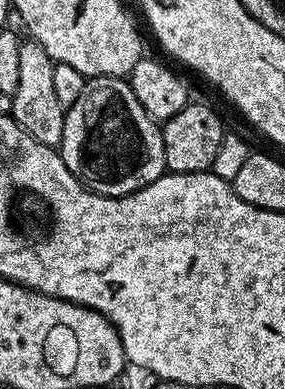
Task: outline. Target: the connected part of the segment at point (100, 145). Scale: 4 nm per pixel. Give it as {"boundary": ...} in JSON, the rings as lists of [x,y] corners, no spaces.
{"boundary":[[[94,76],[85,83],[82,94],[66,109],[64,129],[58,145],[60,157],[77,180],[99,196],[129,196],[165,175],[164,134],[161,125],[142,110],[131,83],[119,76]]]}

